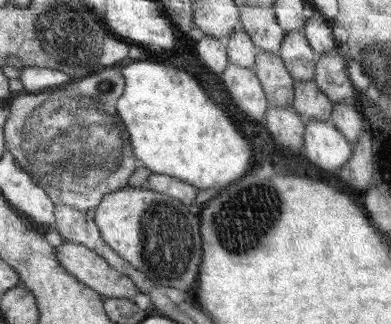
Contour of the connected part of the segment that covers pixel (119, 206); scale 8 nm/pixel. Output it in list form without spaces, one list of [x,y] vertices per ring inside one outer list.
[[[128,186],[103,197],[102,204],[95,209],[95,222],[104,242],[136,270],[147,274],[148,278],[158,284],[163,281],[174,283],[181,289],[184,289],[182,286],[195,286],[202,244],[198,216],[190,214],[180,199],[160,194],[159,191]]]

